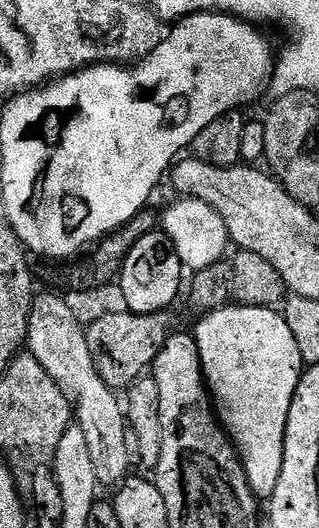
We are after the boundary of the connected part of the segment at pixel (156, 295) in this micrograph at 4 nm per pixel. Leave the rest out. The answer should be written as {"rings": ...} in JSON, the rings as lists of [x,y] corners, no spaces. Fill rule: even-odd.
{"rings":[[[156,230],[141,236],[130,247],[119,273],[119,283],[123,288],[124,297],[127,298],[129,311],[135,315],[147,315],[171,309],[173,299],[183,292],[181,272],[183,273],[181,259],[177,257],[173,243],[164,231]]]}

